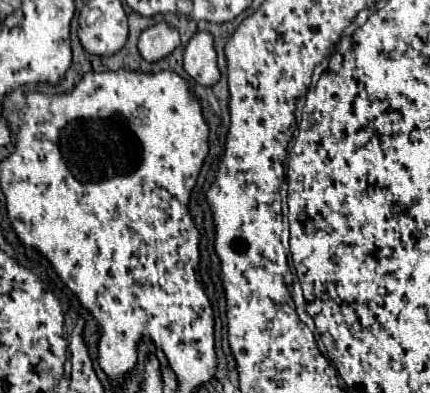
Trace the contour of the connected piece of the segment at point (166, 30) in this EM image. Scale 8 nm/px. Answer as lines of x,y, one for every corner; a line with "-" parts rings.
163,20
163,22
149,26
147,30
141,32
139,52
145,60
155,62
155,60
167,56
169,52
173,52
179,44
181,44
179,30

